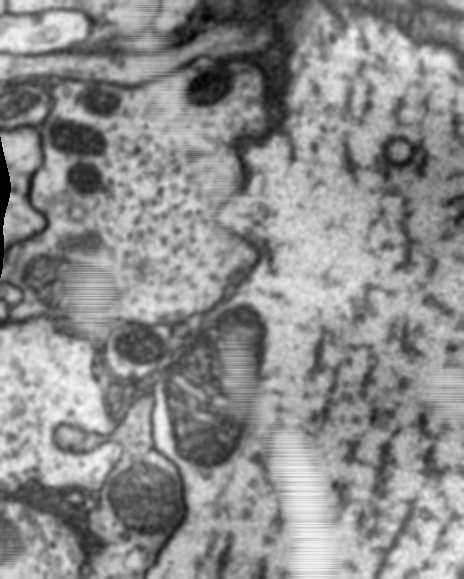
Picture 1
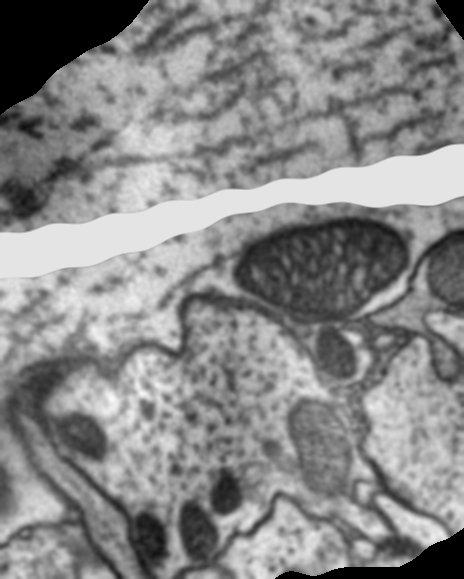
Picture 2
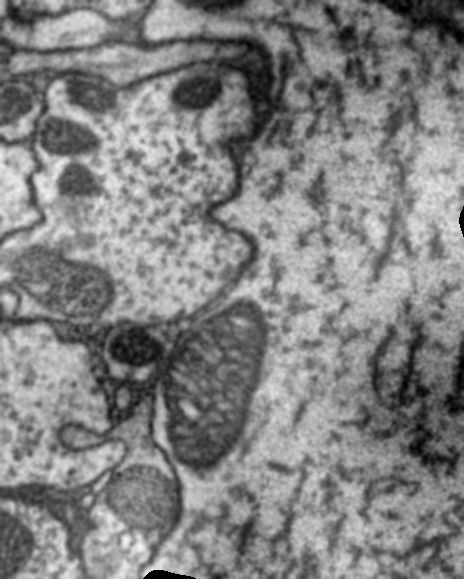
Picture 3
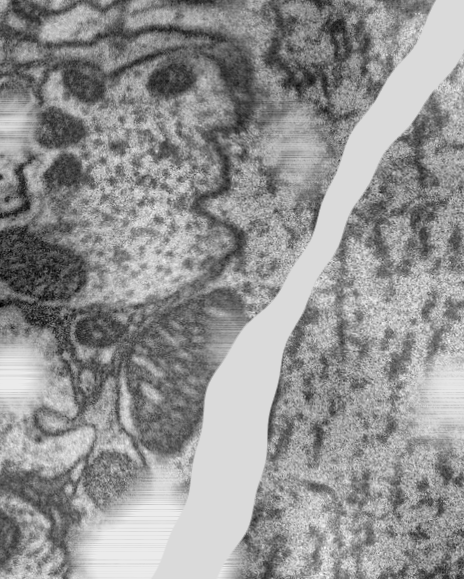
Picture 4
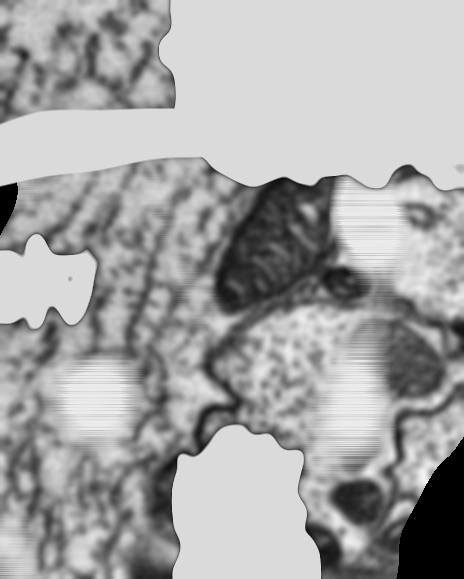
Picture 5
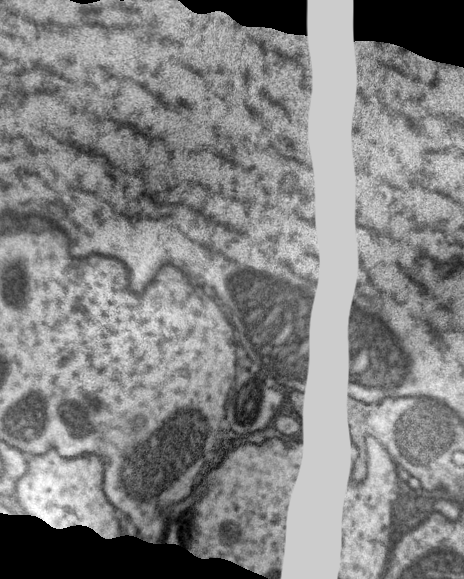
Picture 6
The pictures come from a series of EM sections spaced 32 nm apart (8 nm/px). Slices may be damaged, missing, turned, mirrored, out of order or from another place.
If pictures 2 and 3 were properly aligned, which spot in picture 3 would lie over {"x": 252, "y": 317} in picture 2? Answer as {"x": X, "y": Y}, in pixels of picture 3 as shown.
{"x": 207, "y": 295}

